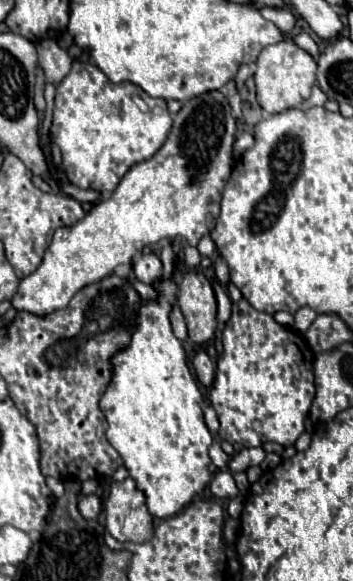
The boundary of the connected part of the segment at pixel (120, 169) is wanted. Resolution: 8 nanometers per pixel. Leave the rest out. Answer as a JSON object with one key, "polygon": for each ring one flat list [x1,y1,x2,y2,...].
{"polygon":[[73,62,71,72,57,84,55,110,53,110,53,126,51,136,55,144,61,148,63,168,67,180,79,188,93,188,103,194,109,194,117,188,119,180,125,172,147,158,151,158,165,142,171,130,171,116,167,112,167,104,161,98,151,98,145,90,131,82,113,84,95,64,91,62]]}

